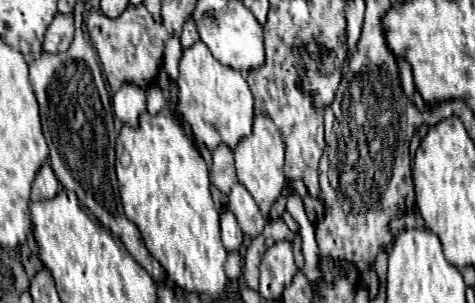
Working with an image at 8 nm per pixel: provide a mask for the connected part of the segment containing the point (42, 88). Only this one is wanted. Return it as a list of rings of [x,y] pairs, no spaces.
[[[81,23],[75,27],[75,37],[71,47],[65,53],[49,55],[41,53],[37,61],[29,63],[29,77],[39,101],[43,135],[49,145],[49,161],[53,173],[65,189],[77,193],[79,203],[85,205],[103,227],[111,227],[119,233],[119,239],[135,261],[155,279],[163,279],[165,271],[157,259],[147,251],[141,233],[135,223],[131,223],[121,207],[117,177],[115,177],[115,139],[113,129],[113,109],[105,89],[103,73],[97,63],[91,41],[83,37]]]

